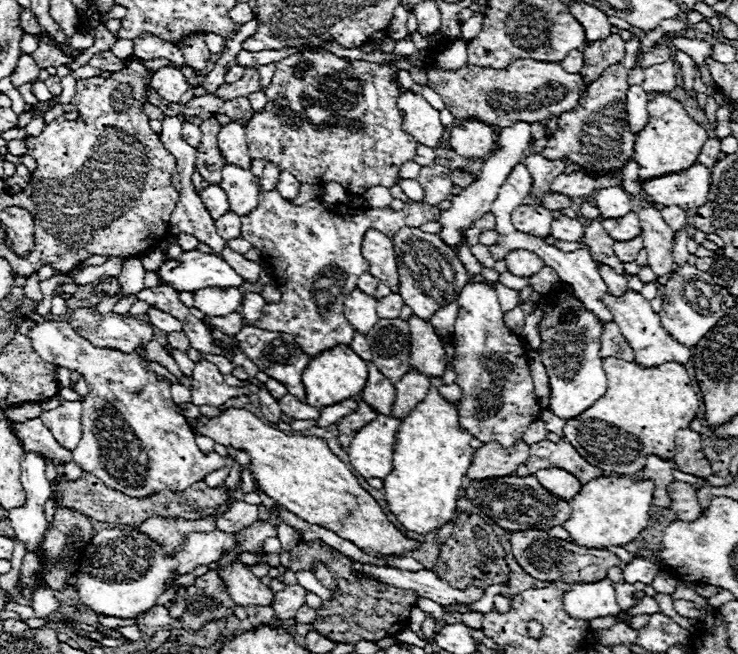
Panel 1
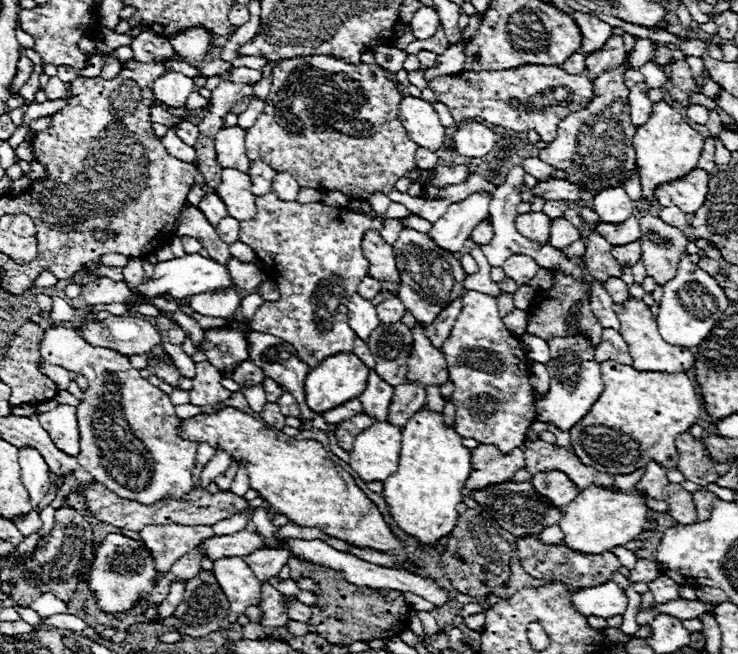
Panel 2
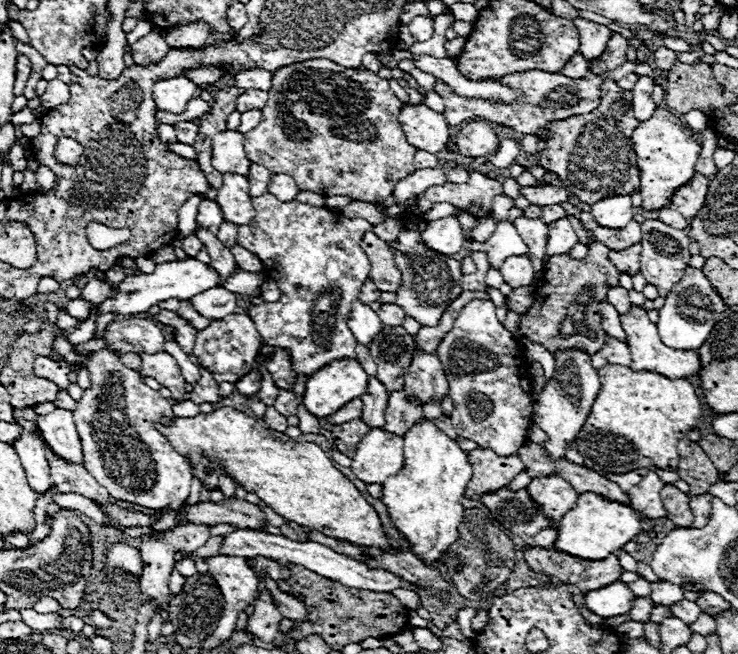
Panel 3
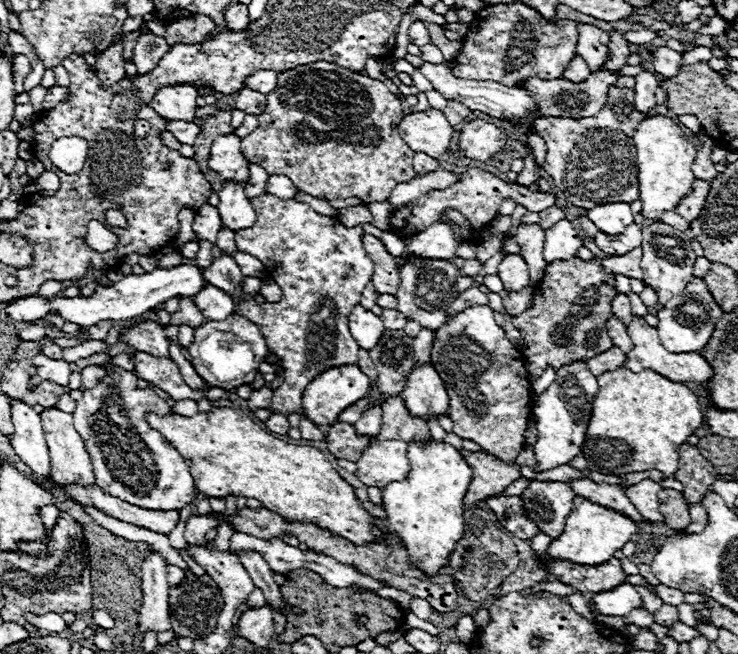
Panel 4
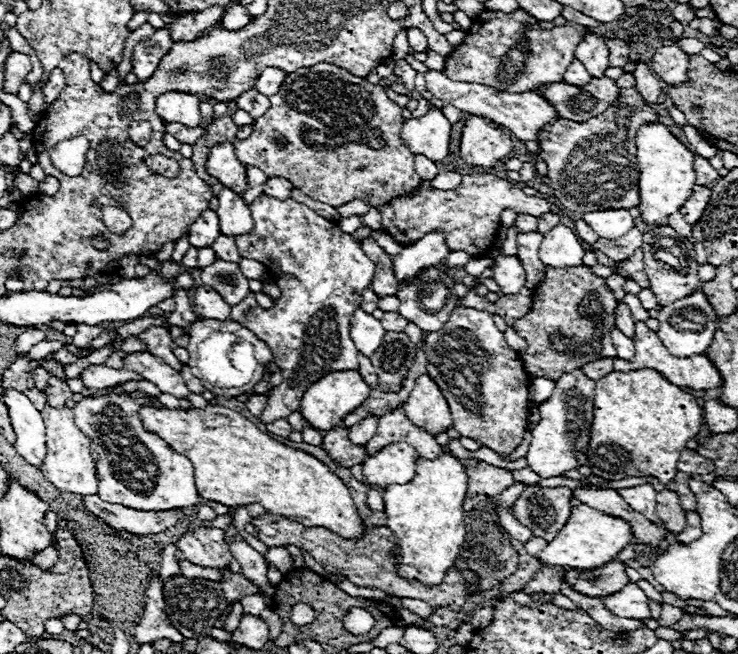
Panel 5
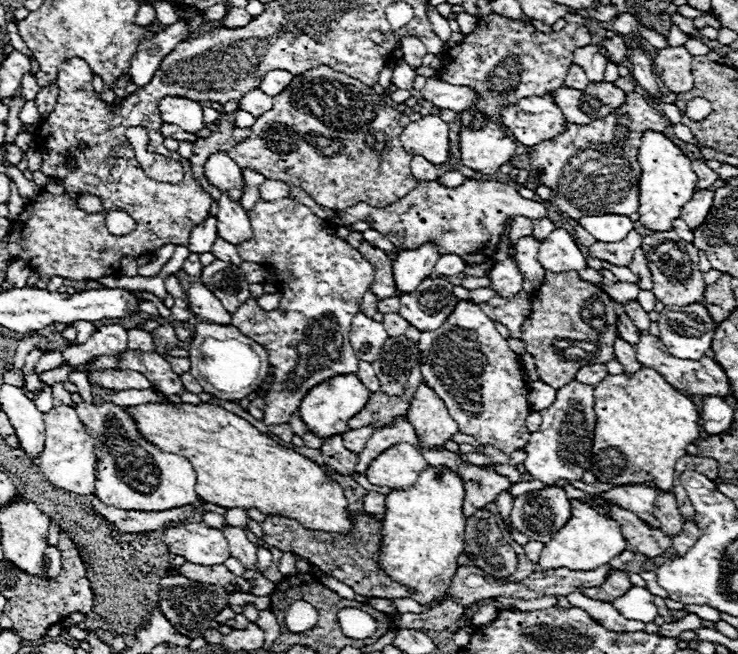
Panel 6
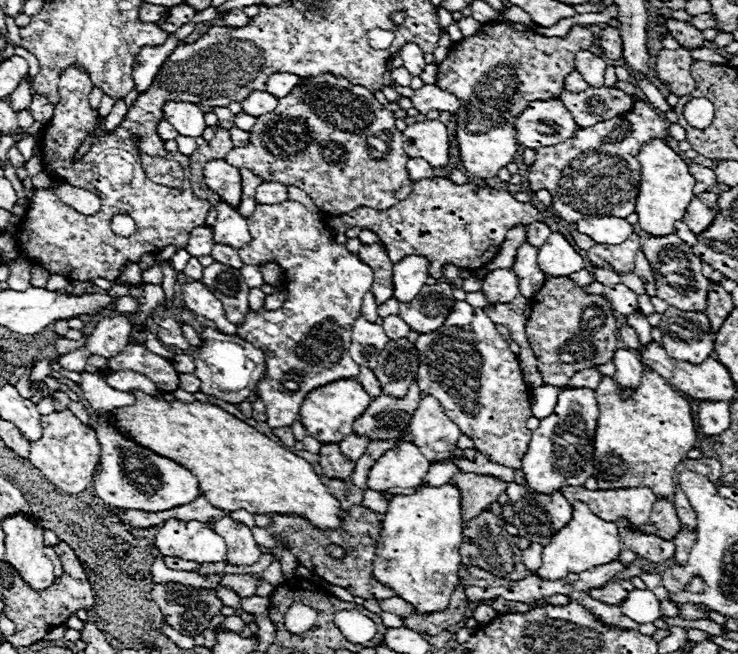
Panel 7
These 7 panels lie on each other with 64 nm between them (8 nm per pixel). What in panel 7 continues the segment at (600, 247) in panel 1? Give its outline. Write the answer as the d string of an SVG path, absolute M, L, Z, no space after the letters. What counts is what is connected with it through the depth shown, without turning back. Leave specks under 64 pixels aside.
M546 278L546 286L532 300L526 334L538 360L544 384L562 388L574 372L612 362L618 350L618 328L610 302L596 294L584 294L568 278Z

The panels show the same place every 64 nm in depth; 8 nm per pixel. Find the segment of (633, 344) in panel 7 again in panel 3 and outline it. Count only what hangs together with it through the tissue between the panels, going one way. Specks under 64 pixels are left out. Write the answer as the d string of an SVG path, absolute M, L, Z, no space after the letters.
M620 286L610 288L608 302L616 308L616 312L618 312L618 314L628 314L628 312L630 312L630 308L632 308L632 304L630 304L630 300L628 300L628 292L626 292L624 288L620 288Z

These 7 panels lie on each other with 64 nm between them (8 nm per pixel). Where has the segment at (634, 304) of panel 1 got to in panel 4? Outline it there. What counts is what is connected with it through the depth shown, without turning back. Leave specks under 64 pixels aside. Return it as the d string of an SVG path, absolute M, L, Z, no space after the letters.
M634 316L634 318L632 318L632 324L628 326L628 334L630 334L630 338L632 338L634 348L632 348L632 352L628 354L628 358L626 358L626 362L622 364L622 368L628 368L628 370L632 370L632 372L654 370L654 372L666 376L668 380L678 382L678 384L692 382L692 384L700 384L700 386L706 386L706 384L710 382L710 378L714 376L714 370L712 370L712 366L706 362L704 356L700 356L700 354L696 354L696 352L684 352L684 354L672 354L672 352L668 352L668 350L662 346L656 328L648 326L644 318Z

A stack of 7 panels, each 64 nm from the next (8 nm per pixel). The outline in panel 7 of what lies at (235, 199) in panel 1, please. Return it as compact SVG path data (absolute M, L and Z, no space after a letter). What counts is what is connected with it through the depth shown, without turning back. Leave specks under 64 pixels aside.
M218 202L218 220L212 226L214 230L214 242L216 244L226 244L230 248L244 248L250 242L250 232L248 232L248 222L240 216L236 208L230 208L224 202Z

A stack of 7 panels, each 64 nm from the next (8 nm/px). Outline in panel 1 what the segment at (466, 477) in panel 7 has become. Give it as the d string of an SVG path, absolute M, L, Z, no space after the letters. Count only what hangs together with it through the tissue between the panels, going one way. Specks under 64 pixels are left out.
M518 440L514 448L502 448L500 444L488 442L474 452L474 464L470 464L468 480L486 480L512 476L520 464L528 458L528 444Z

